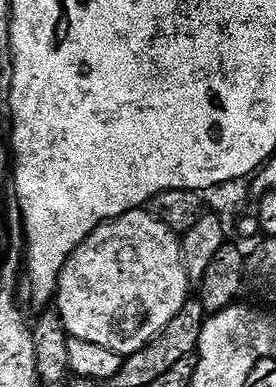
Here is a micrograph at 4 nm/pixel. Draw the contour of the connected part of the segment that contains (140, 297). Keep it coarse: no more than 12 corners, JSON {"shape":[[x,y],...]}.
{"shape":[[151,211],[65,262],[70,339],[126,358],[187,305],[183,245]]}

